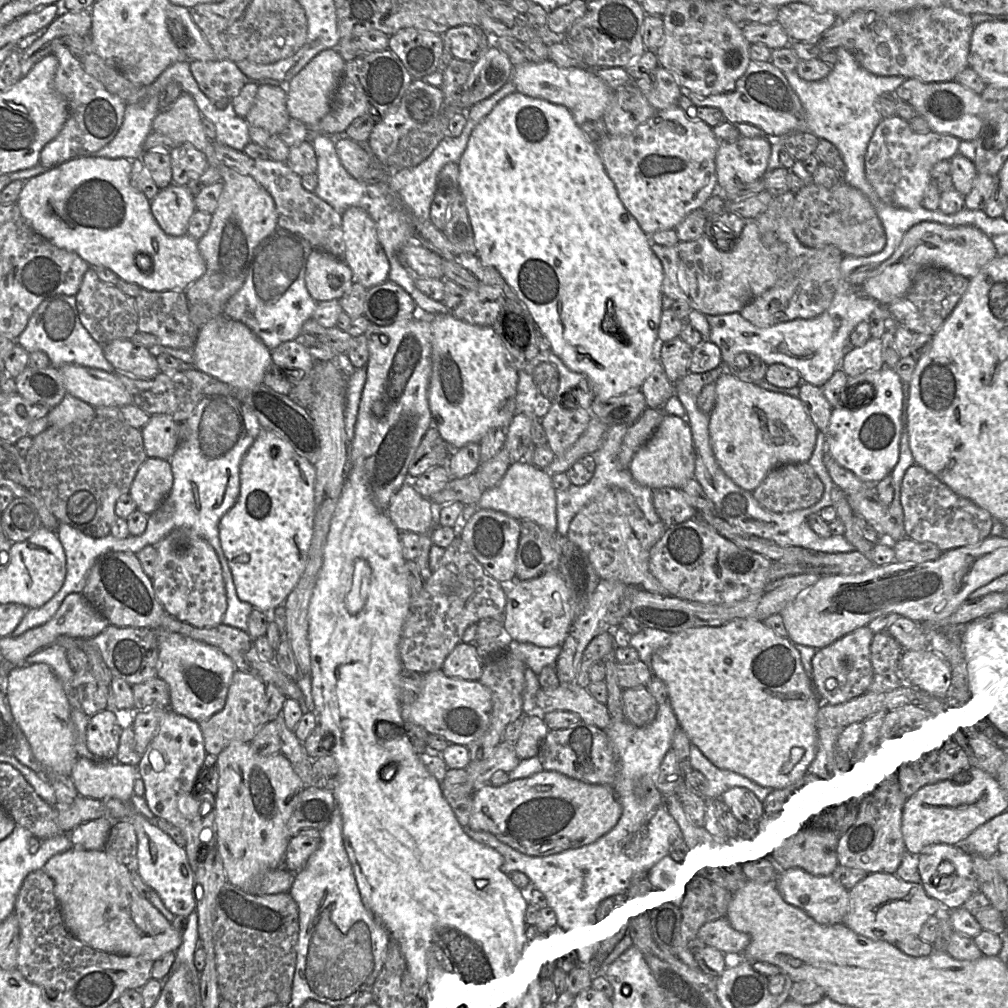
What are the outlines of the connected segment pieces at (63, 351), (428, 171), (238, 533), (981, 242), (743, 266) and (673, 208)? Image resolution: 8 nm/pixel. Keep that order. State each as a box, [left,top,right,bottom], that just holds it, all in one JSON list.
[[16,295,116,373],[310,80,516,314],[219,429,315,611],[862,221,997,305],[650,220,785,315],[597,106,717,234]]

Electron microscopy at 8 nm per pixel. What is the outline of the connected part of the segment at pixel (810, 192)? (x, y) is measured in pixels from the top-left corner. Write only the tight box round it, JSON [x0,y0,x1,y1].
[791,181,886,256]

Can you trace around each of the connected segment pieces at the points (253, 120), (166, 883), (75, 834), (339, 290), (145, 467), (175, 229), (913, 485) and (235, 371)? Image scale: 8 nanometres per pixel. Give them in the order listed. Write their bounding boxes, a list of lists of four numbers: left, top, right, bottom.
[[245,84,290,135],[120,811,196,918],[70,818,113,850],[305,250,353,303],[129,457,173,515],[150,183,196,235],[901,464,1003,552],[193,315,272,389]]

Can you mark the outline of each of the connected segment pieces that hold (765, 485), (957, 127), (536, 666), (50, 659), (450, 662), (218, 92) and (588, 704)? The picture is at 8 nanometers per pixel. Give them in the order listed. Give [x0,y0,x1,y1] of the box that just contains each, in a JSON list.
[[752,462,824,513],[893,78,983,141],[509,640,562,675],[25,644,75,692],[442,642,484,680],[190,60,252,102],[536,682,611,730]]

